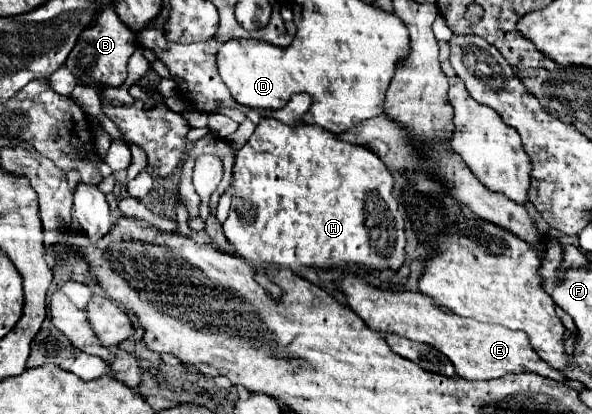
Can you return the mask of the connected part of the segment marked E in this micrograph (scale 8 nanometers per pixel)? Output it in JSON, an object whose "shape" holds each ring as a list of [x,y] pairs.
{"shape":[[[347,273],[337,279],[337,289],[345,295],[349,307],[371,329],[381,333],[399,333],[411,341],[433,345],[443,355],[447,355],[447,359],[455,365],[457,375],[463,379],[497,379],[511,371],[533,371],[555,381],[565,379],[561,371],[549,367],[545,361],[539,361],[539,355],[531,349],[525,333],[505,329],[503,325],[491,325],[469,317],[459,317],[449,309],[443,309],[443,305],[439,305],[433,297],[417,291],[391,291],[373,287],[355,273]]]}

